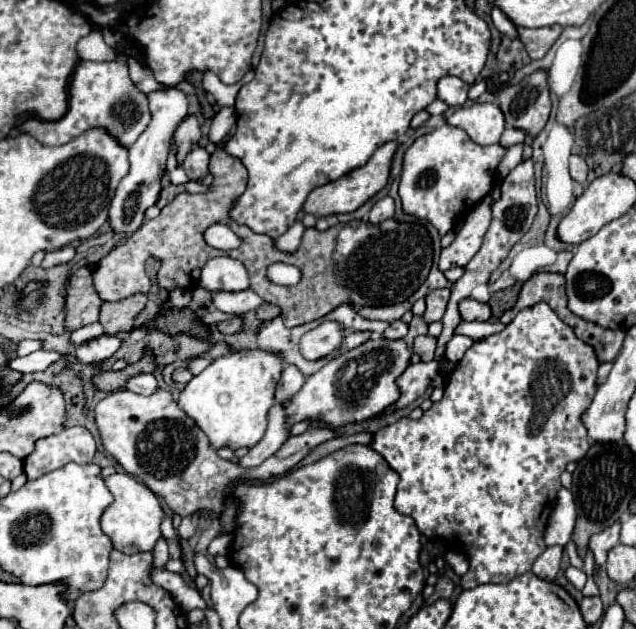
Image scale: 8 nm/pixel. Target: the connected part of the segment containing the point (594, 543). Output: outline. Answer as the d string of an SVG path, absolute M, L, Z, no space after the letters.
M620 521L612 523L612 525L606 527L604 531L594 533L594 535L590 537L590 549L592 549L594 559L596 559L598 565L604 565L604 563L606 563L608 551L620 543L618 537L620 537Z

